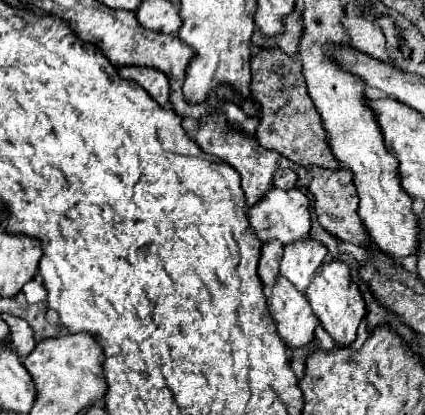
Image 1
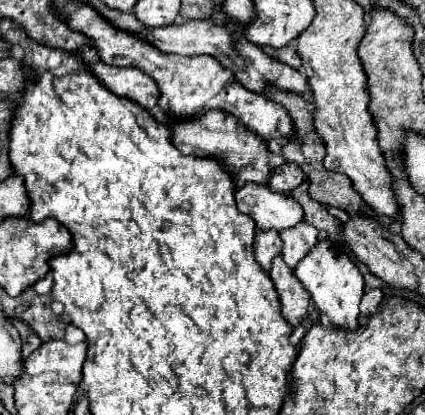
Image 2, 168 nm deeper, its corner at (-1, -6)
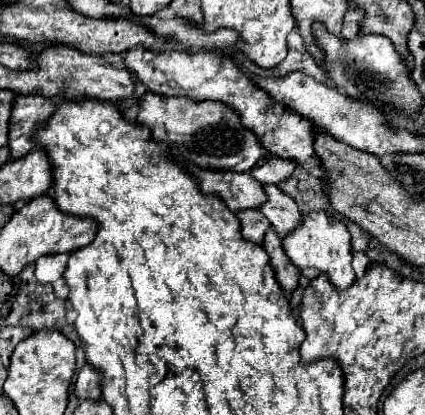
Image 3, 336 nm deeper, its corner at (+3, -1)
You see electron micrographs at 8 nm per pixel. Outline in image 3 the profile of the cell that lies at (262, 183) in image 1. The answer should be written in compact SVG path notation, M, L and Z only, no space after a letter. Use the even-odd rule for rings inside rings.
M145 92L139 98L137 122L151 130L151 136L163 144L177 144L175 156L199 166L213 170L233 170L249 172L257 160L265 158L269 152L261 146L251 130L247 130L235 110L223 102L193 102L187 98L163 98L159 94Z

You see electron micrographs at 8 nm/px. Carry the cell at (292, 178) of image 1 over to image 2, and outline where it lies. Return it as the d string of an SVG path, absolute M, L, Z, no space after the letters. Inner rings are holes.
M283 163L281 167L277 167L273 171L273 177L269 179L269 187L273 191L279 191L279 193L289 193L293 191L297 185L301 185L305 179L305 173L299 169L299 165L295 163Z

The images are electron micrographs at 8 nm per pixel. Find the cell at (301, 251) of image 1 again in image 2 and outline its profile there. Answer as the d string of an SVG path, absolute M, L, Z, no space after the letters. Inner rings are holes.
M303 221L297 223L295 227L289 227L287 231L279 231L279 235L283 241L283 259L293 269L307 255L307 251L317 243L319 233L315 227L311 227L311 223Z

